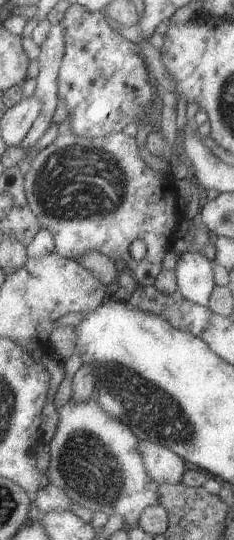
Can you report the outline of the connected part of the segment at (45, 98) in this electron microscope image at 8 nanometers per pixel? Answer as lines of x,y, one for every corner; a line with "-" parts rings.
59,22
52,27
48,38
40,46
38,65
40,71
36,77
37,85
34,96
43,102
43,110
32,126
31,132
21,142
20,147
34,149
36,143
52,126
52,118
56,114
59,95
59,74
66,52
65,27

